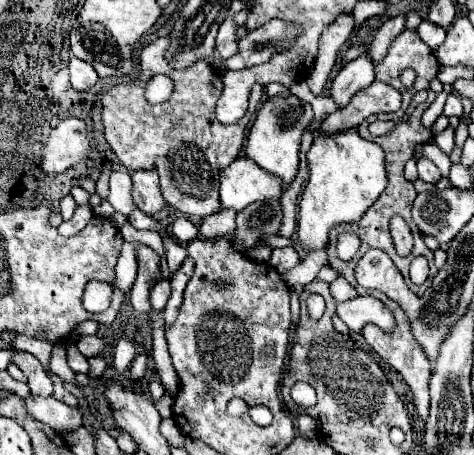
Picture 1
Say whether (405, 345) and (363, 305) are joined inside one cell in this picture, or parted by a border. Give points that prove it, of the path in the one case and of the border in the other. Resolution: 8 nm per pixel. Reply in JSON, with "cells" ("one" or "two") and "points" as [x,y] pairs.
{"cells":"two","points":[[361,333],[364,326],[369,323],[375,324],[388,334],[393,334],[397,330],[397,322],[392,311],[384,304],[384,301],[374,296]]}

